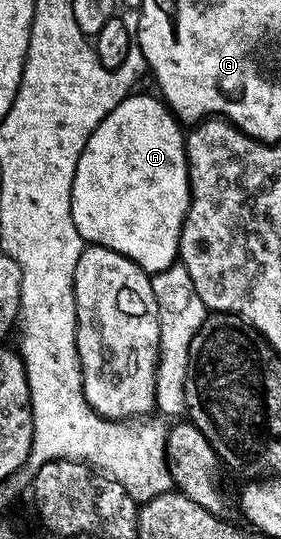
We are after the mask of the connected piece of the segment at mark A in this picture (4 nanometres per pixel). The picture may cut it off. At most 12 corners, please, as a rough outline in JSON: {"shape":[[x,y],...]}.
{"shape":[[126,96],[76,162],[72,222],[147,274],[179,259],[184,128]]}

